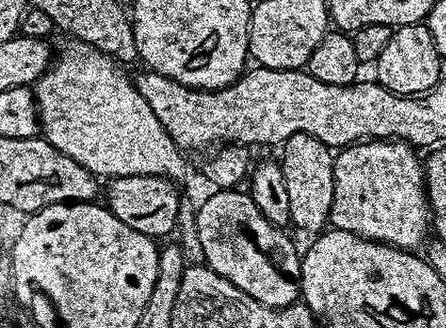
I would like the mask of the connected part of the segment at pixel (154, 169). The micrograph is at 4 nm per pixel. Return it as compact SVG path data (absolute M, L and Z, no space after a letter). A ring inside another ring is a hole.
M77 48L58 58L35 84L37 114L41 118L41 134L59 152L71 156L83 168L102 179L123 176L163 176L181 180L185 174L186 155L167 136L167 128L159 124L151 104L139 96L134 79L124 74L122 67L108 54L92 48Z

